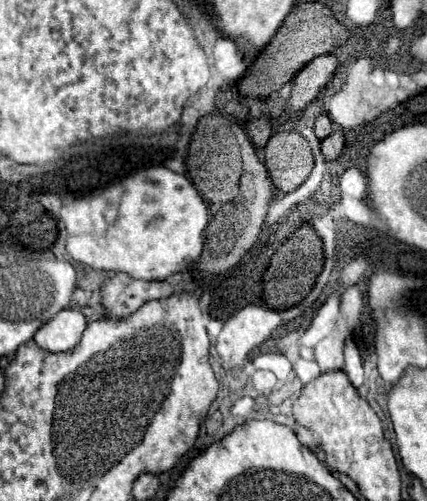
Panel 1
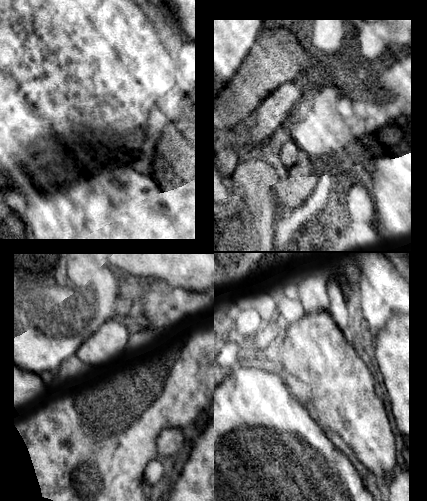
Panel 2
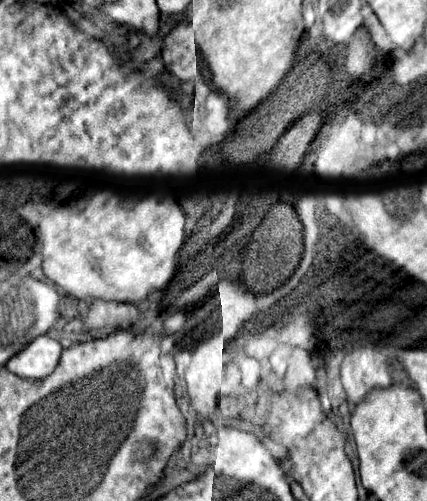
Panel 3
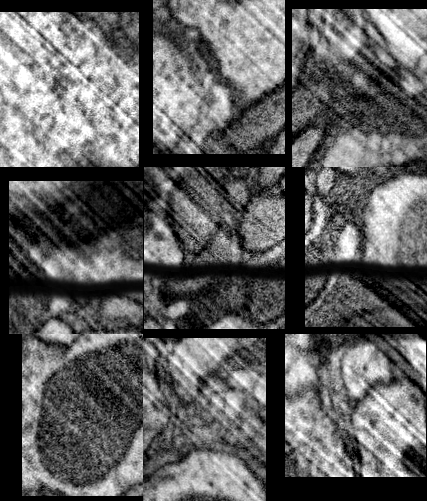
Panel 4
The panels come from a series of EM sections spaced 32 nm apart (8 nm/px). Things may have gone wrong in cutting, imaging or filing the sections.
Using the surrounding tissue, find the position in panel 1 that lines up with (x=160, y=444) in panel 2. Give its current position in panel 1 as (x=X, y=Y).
(x=137, y=488)

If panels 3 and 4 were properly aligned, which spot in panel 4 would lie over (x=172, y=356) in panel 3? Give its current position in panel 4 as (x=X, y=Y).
(x=155, y=345)

